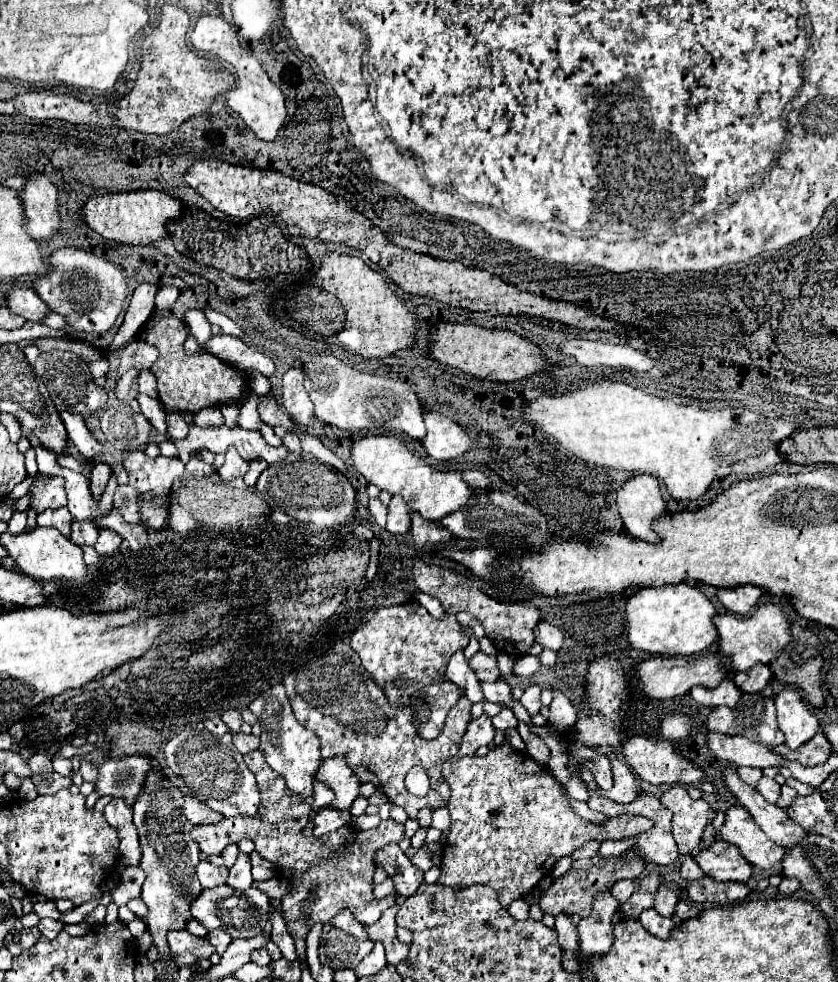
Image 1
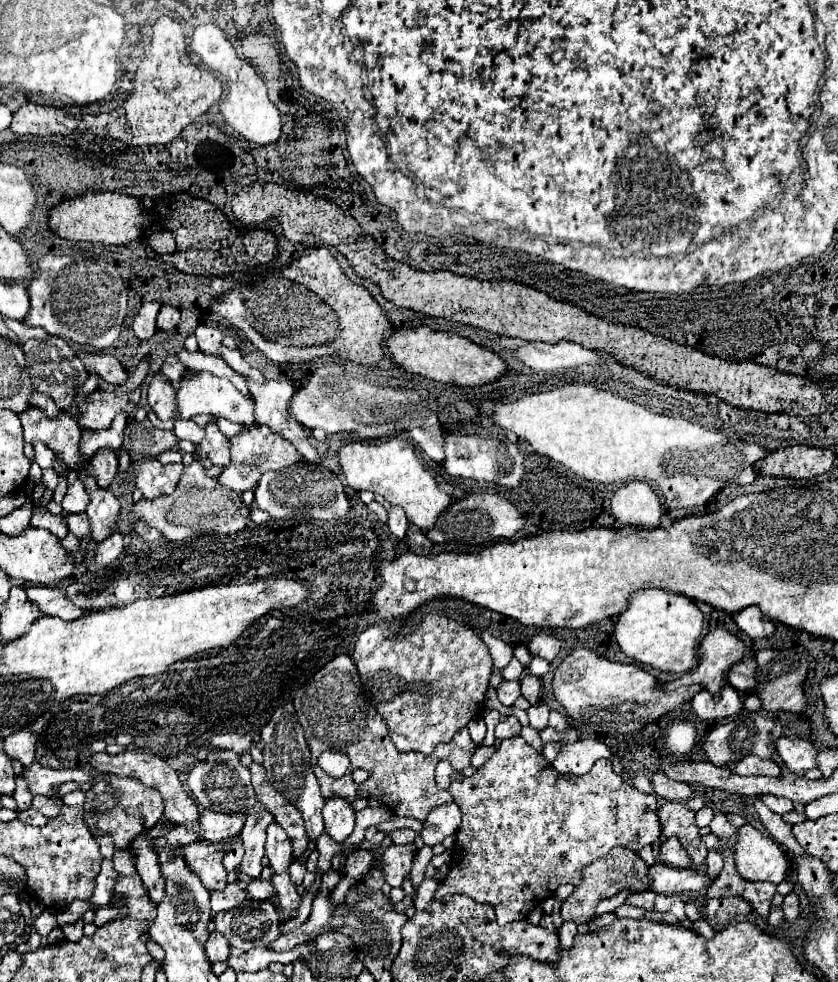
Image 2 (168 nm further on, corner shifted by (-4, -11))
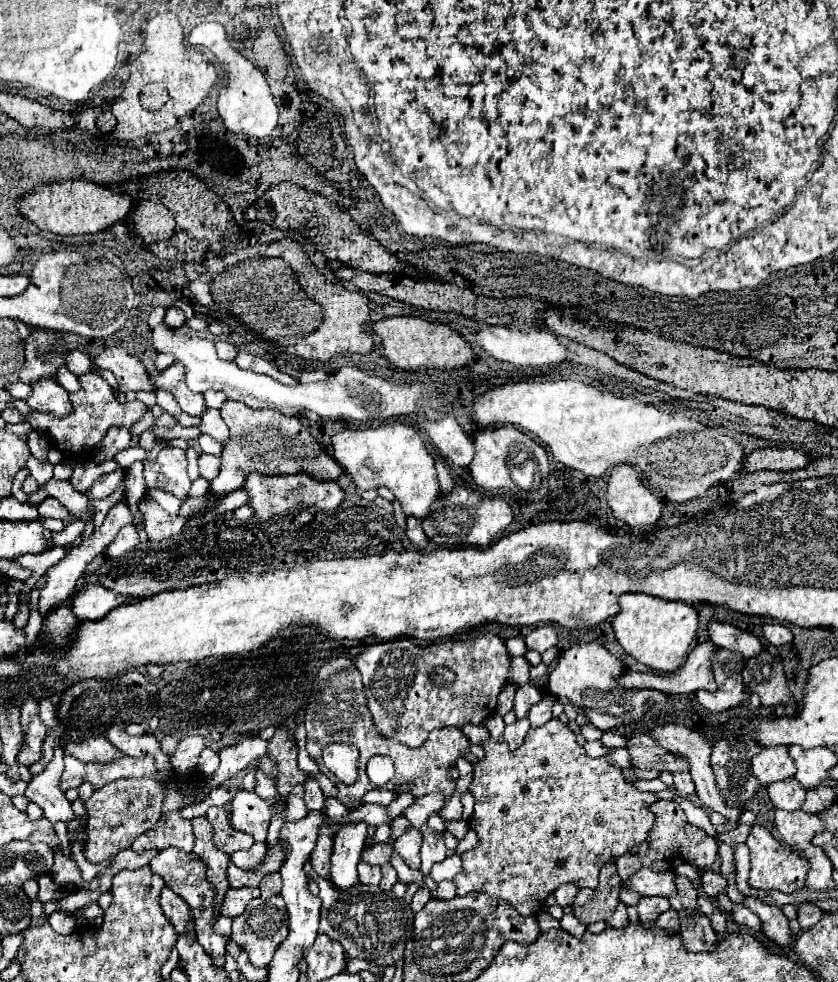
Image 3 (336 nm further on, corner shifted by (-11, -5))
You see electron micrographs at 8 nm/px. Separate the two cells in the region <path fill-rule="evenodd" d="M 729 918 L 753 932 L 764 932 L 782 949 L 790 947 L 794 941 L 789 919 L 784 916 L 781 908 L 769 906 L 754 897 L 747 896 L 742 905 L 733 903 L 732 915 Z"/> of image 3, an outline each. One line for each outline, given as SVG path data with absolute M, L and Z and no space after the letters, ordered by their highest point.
M747 896L744 905L756 913L762 921L762 930L766 936L780 948L790 947L794 936L789 926L789 919L784 916L781 908L768 905L758 899Z
M733 903L732 915L729 916L729 918L733 920L733 922L736 922L736 924L745 926L753 932L760 932L762 930L760 917L744 904Z

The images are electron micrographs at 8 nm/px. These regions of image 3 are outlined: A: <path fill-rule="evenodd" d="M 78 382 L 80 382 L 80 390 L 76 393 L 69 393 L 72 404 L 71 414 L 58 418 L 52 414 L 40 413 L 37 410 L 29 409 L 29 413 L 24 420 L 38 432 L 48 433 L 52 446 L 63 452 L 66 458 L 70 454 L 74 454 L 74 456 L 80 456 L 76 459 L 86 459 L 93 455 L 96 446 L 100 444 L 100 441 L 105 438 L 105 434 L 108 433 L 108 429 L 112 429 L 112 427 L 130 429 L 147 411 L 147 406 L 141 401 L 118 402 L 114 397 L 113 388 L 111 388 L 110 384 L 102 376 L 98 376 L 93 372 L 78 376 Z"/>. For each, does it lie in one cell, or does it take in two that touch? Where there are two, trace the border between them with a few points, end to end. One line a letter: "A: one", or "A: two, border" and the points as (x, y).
A: one

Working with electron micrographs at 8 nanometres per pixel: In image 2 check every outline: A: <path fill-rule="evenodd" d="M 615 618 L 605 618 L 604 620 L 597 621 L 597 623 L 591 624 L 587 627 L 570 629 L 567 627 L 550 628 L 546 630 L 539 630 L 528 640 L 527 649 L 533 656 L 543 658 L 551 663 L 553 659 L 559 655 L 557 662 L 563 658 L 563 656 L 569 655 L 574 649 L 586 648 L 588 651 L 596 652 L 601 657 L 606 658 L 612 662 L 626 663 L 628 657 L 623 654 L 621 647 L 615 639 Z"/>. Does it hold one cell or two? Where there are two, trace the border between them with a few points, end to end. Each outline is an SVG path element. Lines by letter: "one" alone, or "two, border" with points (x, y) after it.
A: two, border (544, 630), (550, 632), (559, 641), (561, 646), (559, 654)

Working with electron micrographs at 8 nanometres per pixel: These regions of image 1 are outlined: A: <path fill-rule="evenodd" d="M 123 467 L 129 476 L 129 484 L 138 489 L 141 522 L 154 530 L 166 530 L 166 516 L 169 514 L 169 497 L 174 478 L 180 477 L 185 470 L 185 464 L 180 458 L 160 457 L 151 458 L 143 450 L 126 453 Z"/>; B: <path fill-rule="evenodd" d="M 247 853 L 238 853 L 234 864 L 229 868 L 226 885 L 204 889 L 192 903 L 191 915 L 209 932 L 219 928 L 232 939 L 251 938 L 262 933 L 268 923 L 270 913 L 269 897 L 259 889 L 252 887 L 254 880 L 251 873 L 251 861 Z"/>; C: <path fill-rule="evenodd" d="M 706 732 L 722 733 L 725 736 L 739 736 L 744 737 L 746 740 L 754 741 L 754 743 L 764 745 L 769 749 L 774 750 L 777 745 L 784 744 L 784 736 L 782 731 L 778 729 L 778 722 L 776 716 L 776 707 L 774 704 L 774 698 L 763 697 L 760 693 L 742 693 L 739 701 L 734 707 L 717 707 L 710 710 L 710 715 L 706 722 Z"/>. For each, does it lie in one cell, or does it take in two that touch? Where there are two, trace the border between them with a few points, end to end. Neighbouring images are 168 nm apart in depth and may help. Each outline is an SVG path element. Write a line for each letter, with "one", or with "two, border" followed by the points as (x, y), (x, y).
A: one
B: two, border (226, 885), (231, 886), (237, 891), (244, 890), (249, 886), (251, 887)
C: one

